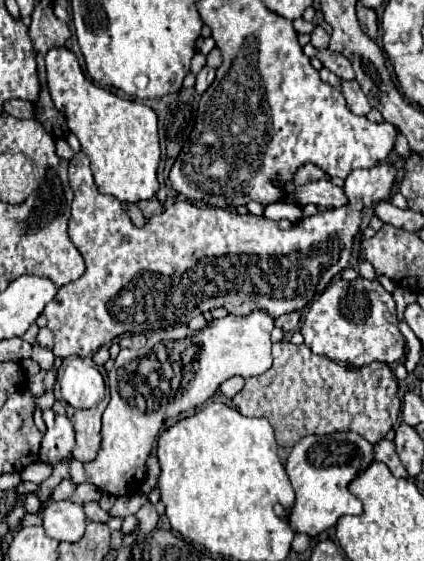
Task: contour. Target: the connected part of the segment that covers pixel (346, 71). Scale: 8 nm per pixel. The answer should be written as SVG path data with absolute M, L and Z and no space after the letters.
M311 43L302 47L303 53L308 57L317 57L323 66L327 70L331 70L333 74L337 74L339 78L345 78L345 80L353 80L355 74L353 74L353 68L351 68L351 62L339 54L339 52L331 52L329 48L327 50L318 50Z

